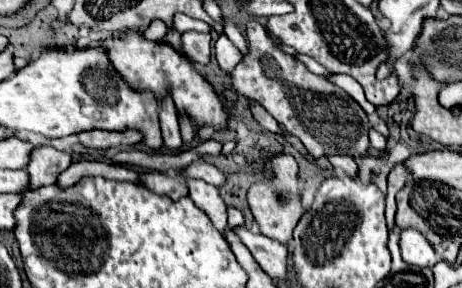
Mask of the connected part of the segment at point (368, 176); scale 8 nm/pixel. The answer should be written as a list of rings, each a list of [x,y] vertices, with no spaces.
[[[367,155],[361,161],[363,163],[359,167],[359,181],[377,185],[379,191],[385,195],[387,193],[387,175],[393,169],[393,163],[387,161],[387,155],[381,155],[381,157]]]

